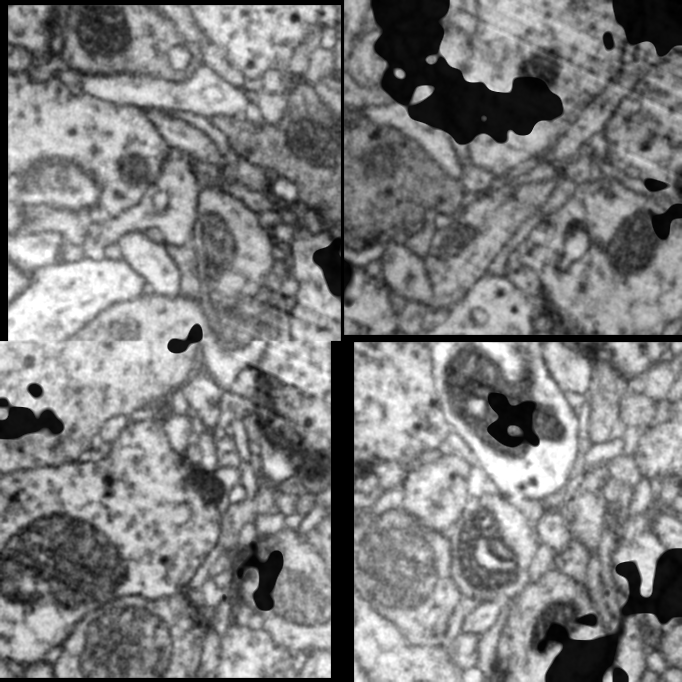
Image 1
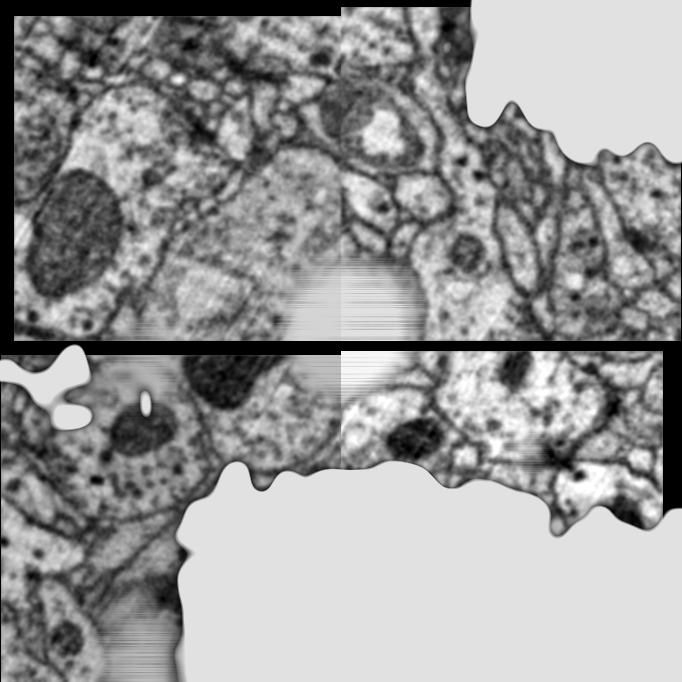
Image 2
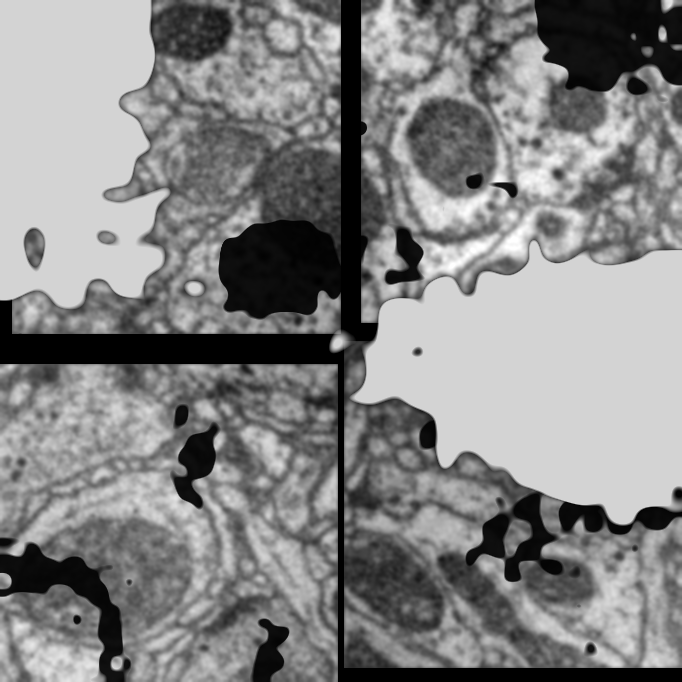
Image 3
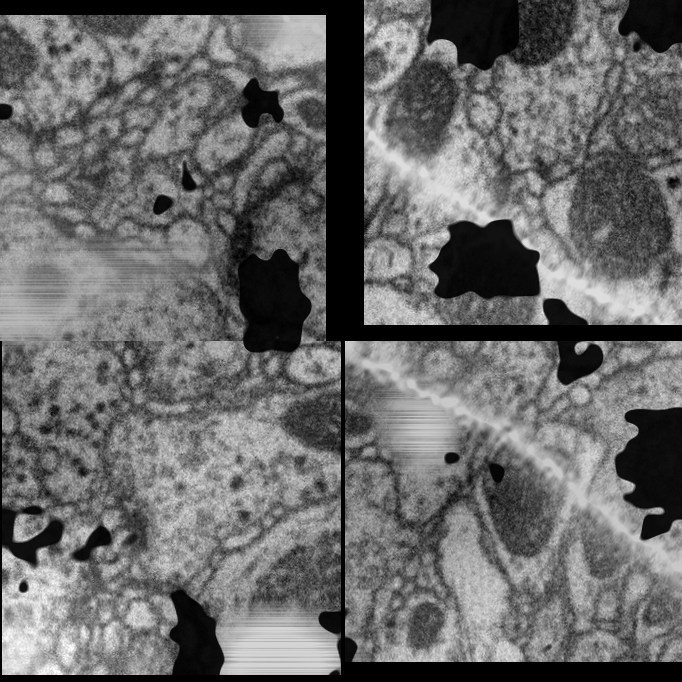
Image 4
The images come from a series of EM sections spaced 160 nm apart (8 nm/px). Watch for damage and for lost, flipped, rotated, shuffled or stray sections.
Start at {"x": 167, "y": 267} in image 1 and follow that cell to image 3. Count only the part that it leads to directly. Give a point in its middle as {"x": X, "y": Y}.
{"x": 274, "y": 451}

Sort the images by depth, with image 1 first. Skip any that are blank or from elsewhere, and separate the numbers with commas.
1, 2, 3, 4

